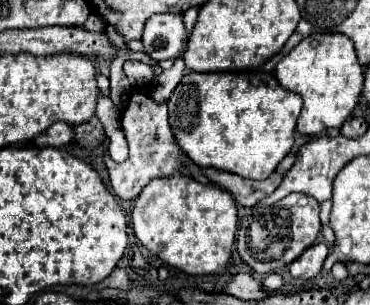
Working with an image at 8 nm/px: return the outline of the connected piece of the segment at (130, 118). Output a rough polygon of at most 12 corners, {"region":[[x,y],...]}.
{"region":[[133,91],[121,113],[129,157],[105,163],[115,195],[185,169],[167,105]]}

